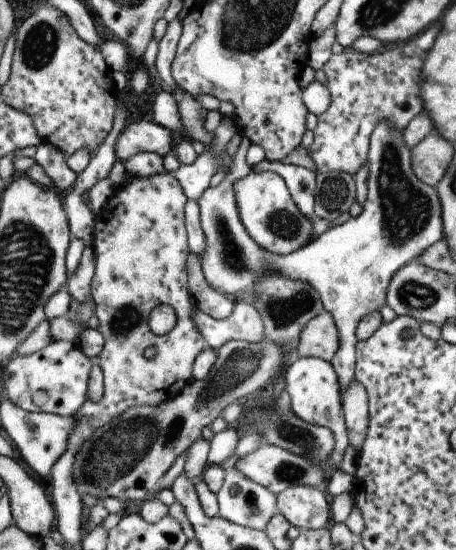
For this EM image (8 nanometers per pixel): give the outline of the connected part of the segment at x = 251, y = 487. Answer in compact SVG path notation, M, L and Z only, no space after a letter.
M234 472L226 478L218 498L222 518L246 528L256 528L260 532L264 532L270 520L280 514L278 494L262 484L254 484L248 478L236 476Z

